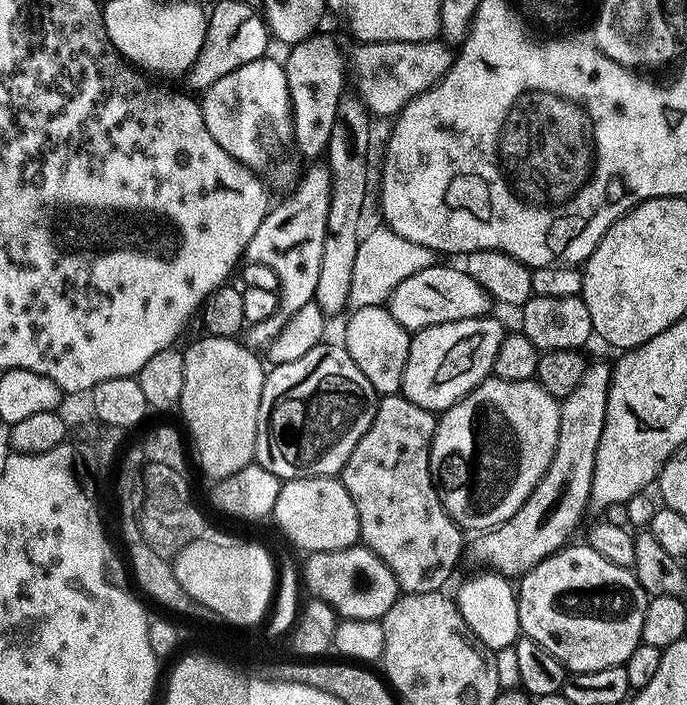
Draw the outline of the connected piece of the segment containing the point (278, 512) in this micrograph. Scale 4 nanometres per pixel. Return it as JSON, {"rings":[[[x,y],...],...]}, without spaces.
{"rings":[[[309,476],[298,480],[285,480],[280,485],[280,493],[276,499],[275,506],[272,507],[270,515],[271,523],[276,523],[276,528],[293,544],[296,548],[301,548],[304,552],[338,552],[347,551],[357,545],[359,529],[336,528],[340,524],[340,519],[350,512],[350,501],[348,492],[343,483],[336,478],[325,478],[322,476]]]}

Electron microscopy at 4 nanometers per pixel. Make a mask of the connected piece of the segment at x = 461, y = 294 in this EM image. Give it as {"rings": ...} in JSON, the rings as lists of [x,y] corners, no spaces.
{"rings":[[[428,268],[418,274],[407,275],[392,293],[388,309],[392,317],[408,332],[451,324],[462,320],[480,320],[491,308],[494,299],[467,271],[454,268]]]}

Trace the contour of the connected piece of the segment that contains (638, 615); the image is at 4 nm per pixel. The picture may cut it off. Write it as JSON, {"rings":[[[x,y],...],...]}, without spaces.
{"rings":[[[568,546],[528,573],[524,585],[518,588],[520,631],[537,647],[558,659],[571,673],[625,667],[628,659],[645,643],[650,593],[640,585],[631,567],[623,568],[620,562],[604,557],[589,546]]]}

